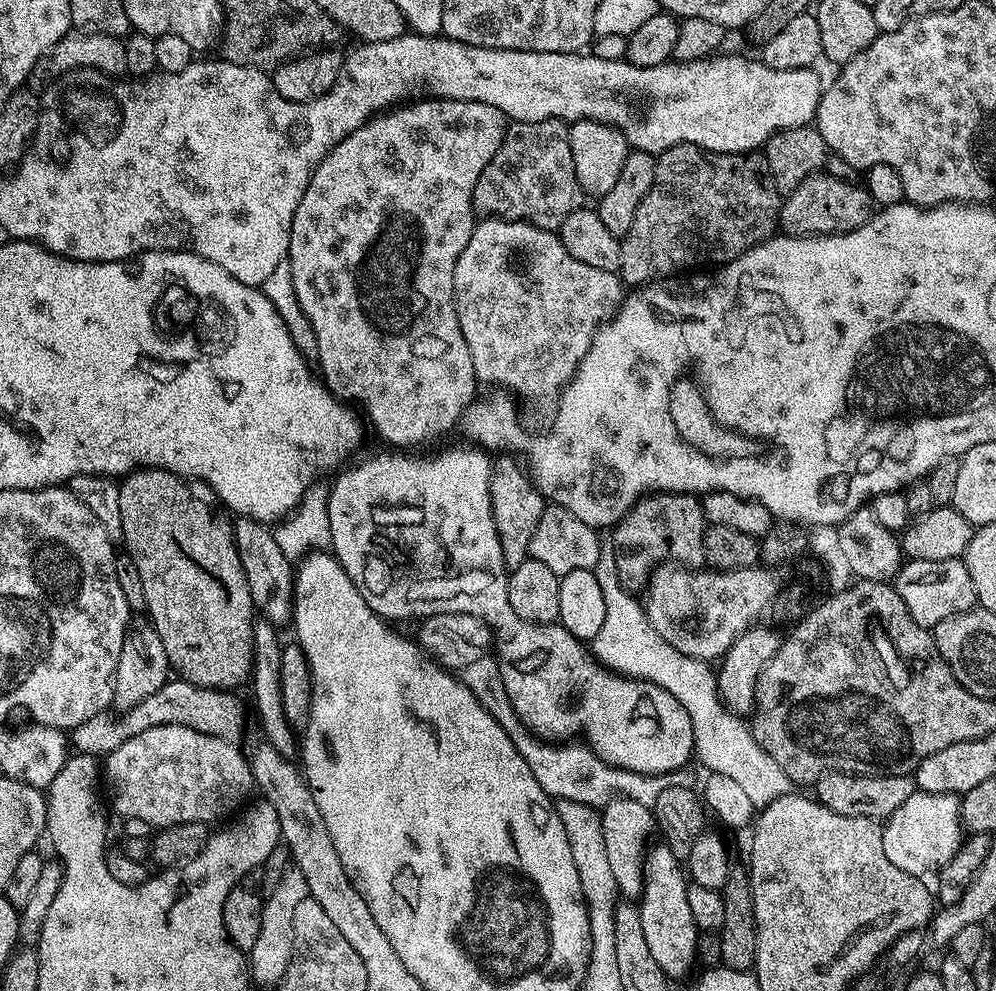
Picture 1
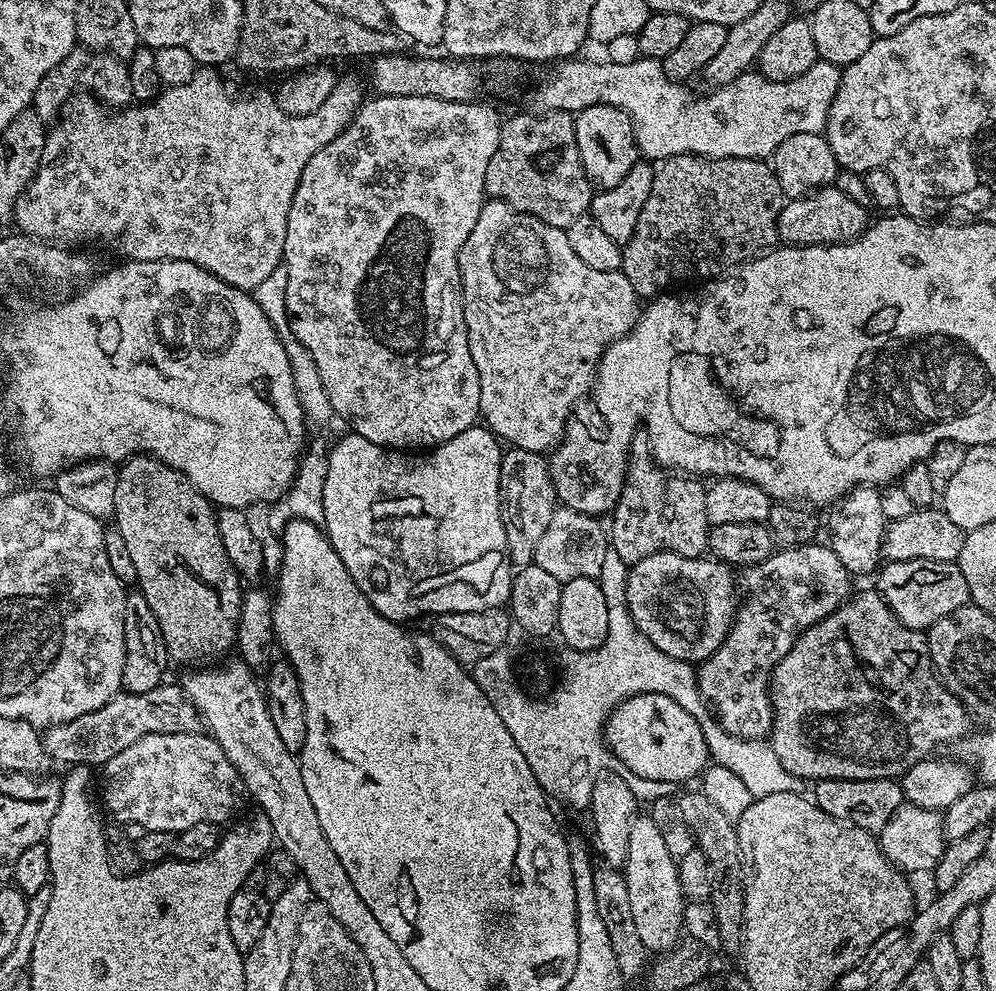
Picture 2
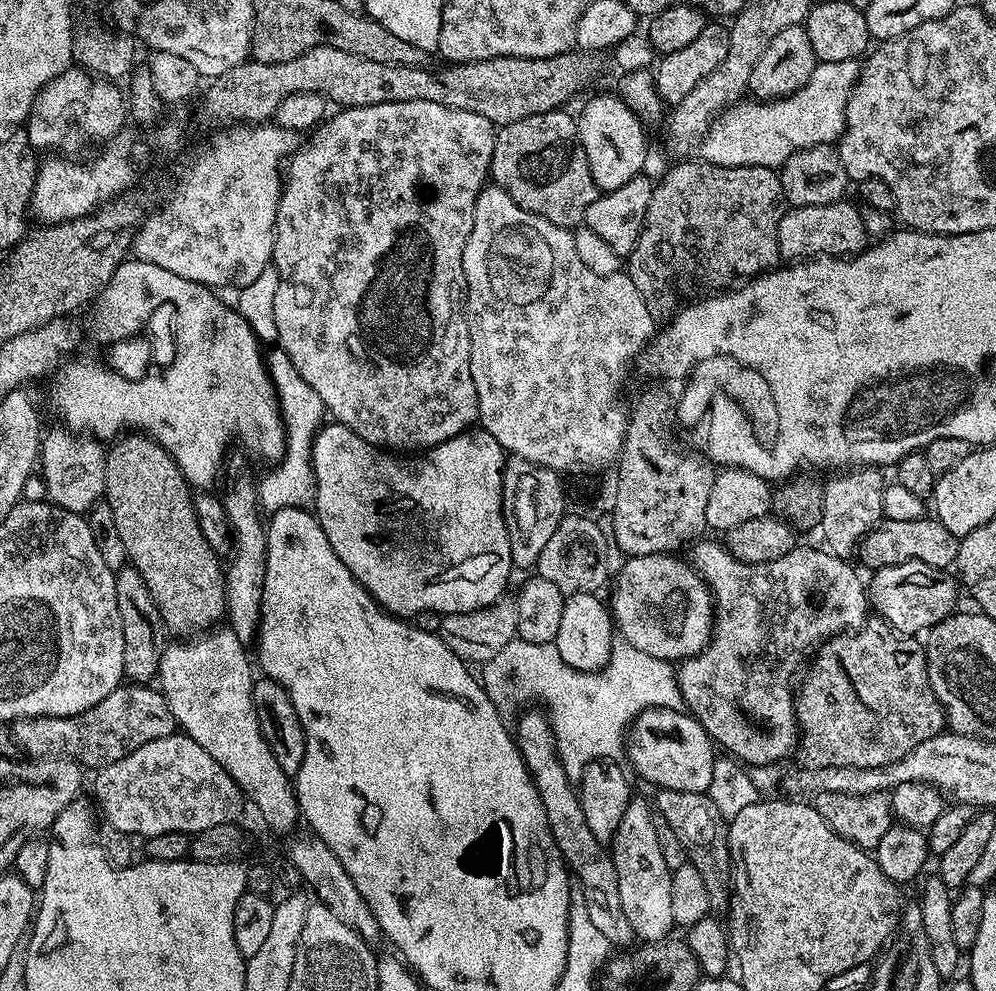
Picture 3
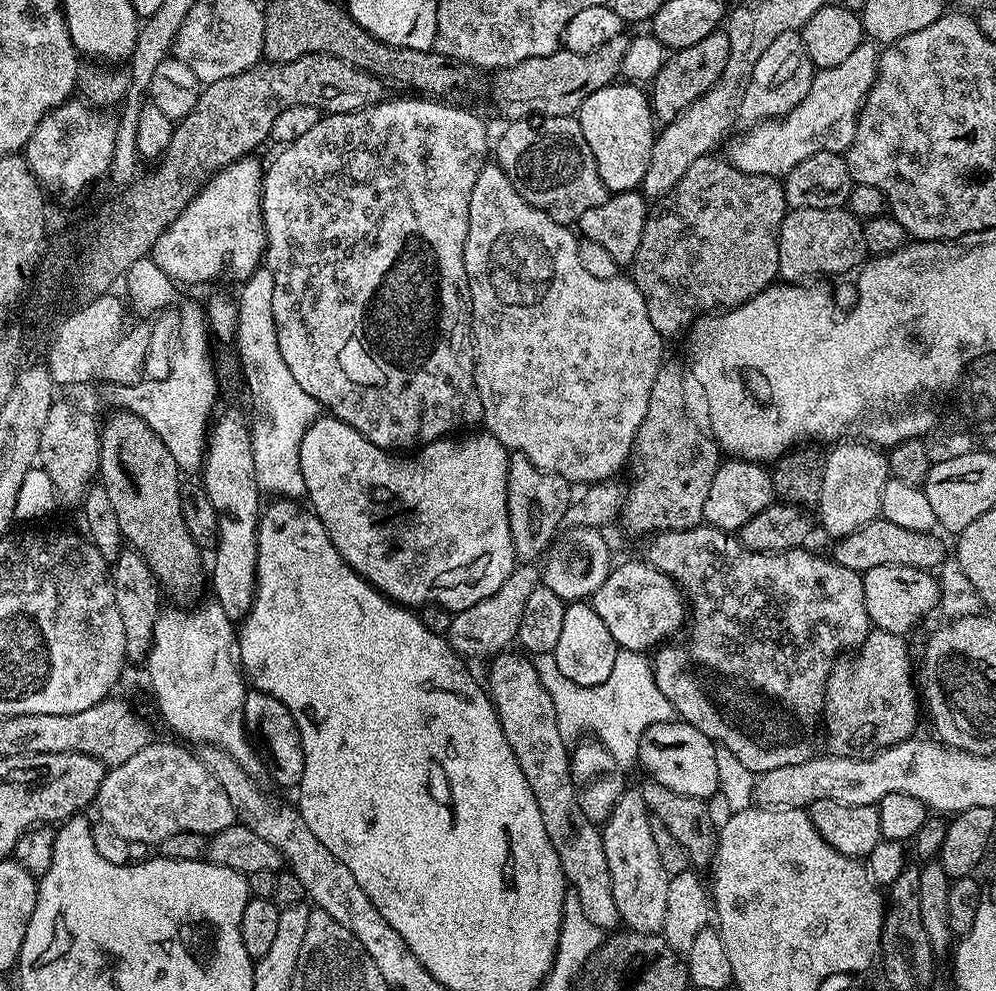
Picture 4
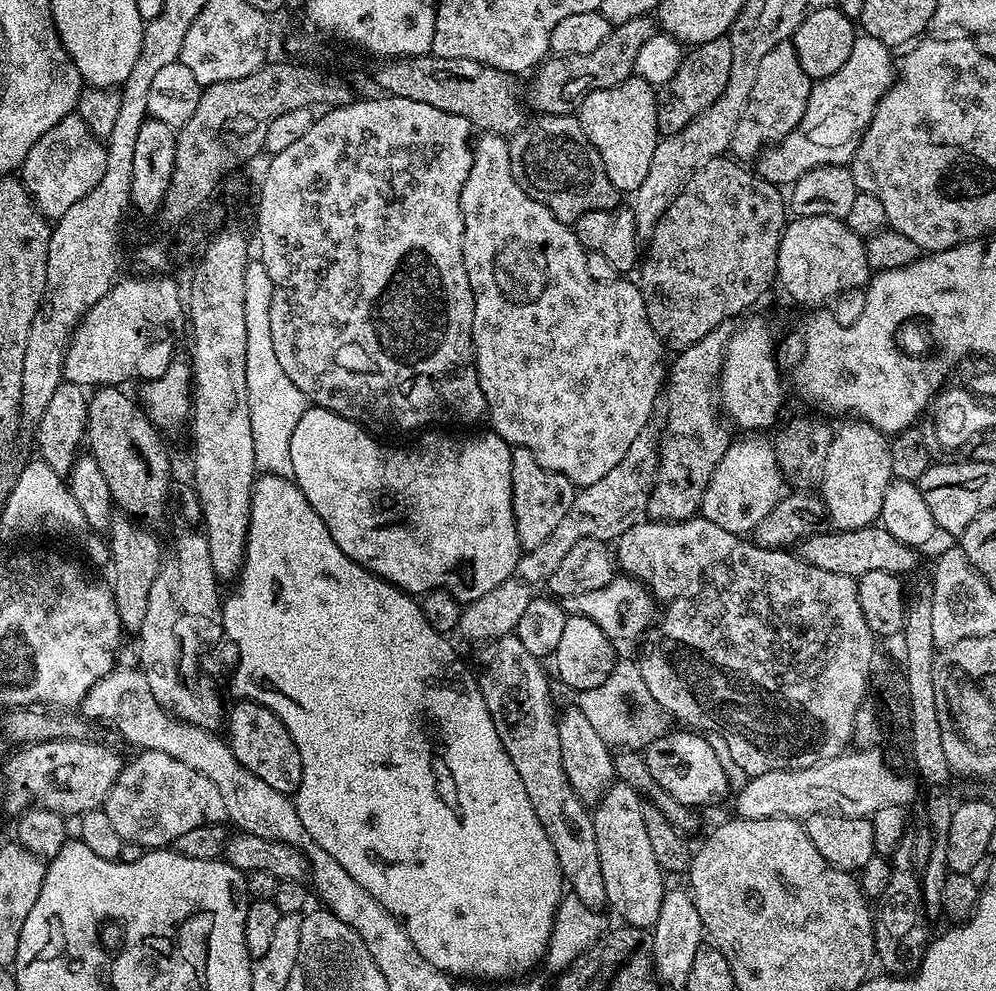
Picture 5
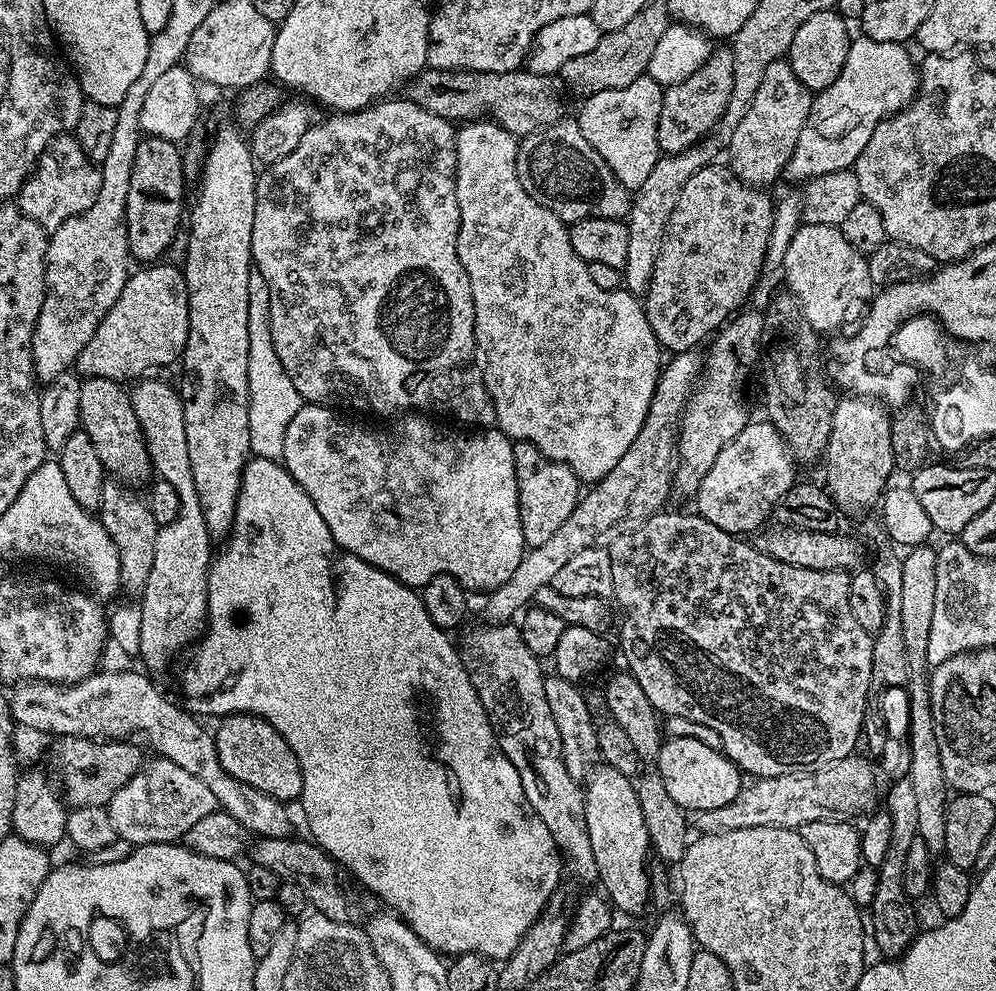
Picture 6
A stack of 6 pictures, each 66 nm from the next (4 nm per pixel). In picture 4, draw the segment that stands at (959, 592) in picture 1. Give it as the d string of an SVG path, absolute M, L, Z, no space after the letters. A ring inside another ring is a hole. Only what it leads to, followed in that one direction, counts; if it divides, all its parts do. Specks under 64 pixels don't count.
M874 566L874 570L863 573L864 597L866 598L866 614L871 627L881 632L889 632L895 636L907 637L908 631L940 602L940 581L931 571L923 568L899 568L898 566Z

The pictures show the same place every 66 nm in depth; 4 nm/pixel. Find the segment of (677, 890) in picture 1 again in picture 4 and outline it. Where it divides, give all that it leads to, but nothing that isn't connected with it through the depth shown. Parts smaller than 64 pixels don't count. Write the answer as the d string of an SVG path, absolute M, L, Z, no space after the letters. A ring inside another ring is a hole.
M626 790L618 798L614 810L610 810L608 819L602 825L600 837L606 850L606 866L610 866L610 886L614 890L614 902L618 906L623 927L634 932L659 933L666 918L666 886L669 876L666 870L662 870L662 862L658 858L654 833L650 831L649 815L642 794L638 790Z

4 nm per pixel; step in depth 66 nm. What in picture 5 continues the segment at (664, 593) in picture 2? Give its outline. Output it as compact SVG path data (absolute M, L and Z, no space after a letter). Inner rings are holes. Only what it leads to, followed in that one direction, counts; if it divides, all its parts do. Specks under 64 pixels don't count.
M613 575L610 583L602 590L586 590L586 594L570 594L559 597L562 610L569 616L585 616L602 630L613 642L643 637L658 616L656 597L648 585L641 584L632 576Z

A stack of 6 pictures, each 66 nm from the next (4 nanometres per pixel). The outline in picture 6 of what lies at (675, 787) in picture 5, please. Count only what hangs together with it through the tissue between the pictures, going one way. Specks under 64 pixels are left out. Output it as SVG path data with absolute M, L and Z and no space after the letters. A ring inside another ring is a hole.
M695 736L665 739L656 755L654 768L659 772L670 798L674 798L680 808L692 814L702 810L718 810L718 806L734 802L742 787L742 773L736 763L725 756L720 748L706 746Z

